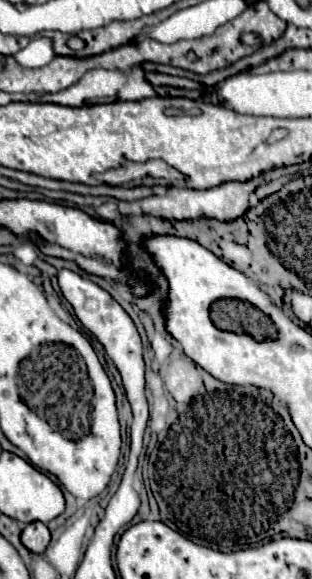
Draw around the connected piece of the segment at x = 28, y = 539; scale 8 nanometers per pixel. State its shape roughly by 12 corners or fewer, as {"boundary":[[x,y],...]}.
{"boundary":[[31,522],[21,532],[21,542],[43,554],[51,540],[43,522]]}

